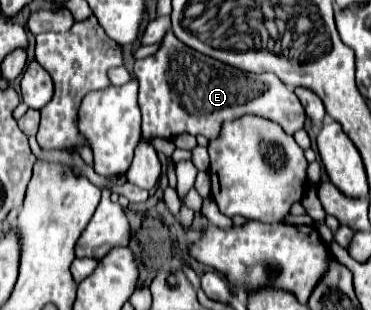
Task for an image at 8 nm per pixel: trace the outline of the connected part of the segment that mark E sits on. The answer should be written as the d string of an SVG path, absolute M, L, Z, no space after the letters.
M172 31L162 39L162 47L156 55L138 59L134 75L140 83L138 103L142 109L142 141L136 147L134 161L126 171L126 179L140 189L152 189L160 177L160 161L152 145L146 145L150 137L176 137L180 133L216 137L220 123L236 119L246 113L264 115L284 127L290 135L304 127L306 115L294 89L284 85L272 73L246 73L230 67L222 61L206 57L184 43L180 43Z

